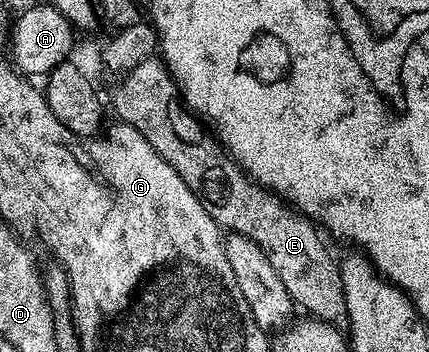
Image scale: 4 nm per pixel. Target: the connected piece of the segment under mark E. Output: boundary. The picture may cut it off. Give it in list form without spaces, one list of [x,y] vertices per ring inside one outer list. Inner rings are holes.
[[[157,56],[149,57],[118,82],[121,83],[113,94],[113,110],[118,114],[116,117],[135,128],[135,132],[139,132],[143,140],[147,140],[147,144],[151,144],[151,148],[155,148],[155,152],[159,152],[159,156],[163,156],[163,160],[167,160],[167,164],[171,164],[171,168],[175,168],[175,172],[183,176],[183,184],[187,184],[187,188],[195,192],[197,199],[205,205],[207,212],[217,221],[222,231],[242,234],[262,249],[278,272],[279,279],[283,280],[294,307],[301,309],[302,306],[309,313],[306,315],[312,316],[318,322],[344,323],[347,319],[347,296],[343,296],[341,267],[338,259],[333,259],[332,252],[325,247],[325,242],[321,239],[322,231],[304,214],[298,214],[290,203],[257,185],[242,170],[241,165],[226,154],[224,146],[206,129],[202,119],[187,109],[178,84],[164,61]]]

